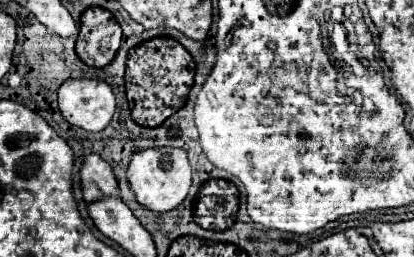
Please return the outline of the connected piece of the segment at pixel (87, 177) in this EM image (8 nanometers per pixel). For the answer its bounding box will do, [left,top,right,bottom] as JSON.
[81,153,119,203]

